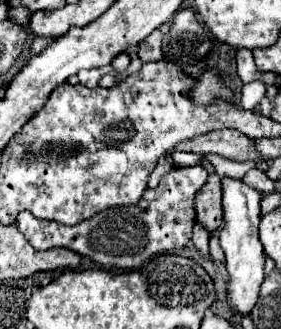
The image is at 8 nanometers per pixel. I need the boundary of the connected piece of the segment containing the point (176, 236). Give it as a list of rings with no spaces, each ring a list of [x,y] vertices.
[[[200,165],[174,167],[160,179],[156,189],[144,191],[138,205],[116,205],[78,225],[58,225],[58,221],[42,221],[30,211],[22,211],[16,217],[16,227],[38,251],[66,247],[106,269],[140,269],[146,263],[146,255],[168,255],[190,243],[196,222],[194,200],[198,189],[206,183],[206,177],[208,173],[200,169]]]

